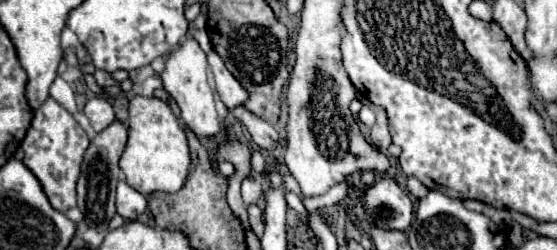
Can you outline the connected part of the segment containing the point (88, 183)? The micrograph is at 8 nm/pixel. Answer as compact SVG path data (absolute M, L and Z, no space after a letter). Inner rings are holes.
M114 121L110 127L106 127L102 133L94 137L94 141L90 143L84 155L82 175L78 179L78 207L82 209L86 225L96 231L104 231L104 233L110 231L108 223L116 213L114 195L116 195L118 177L120 177L118 161L122 157L124 147L126 147L126 125L122 125L120 121Z

